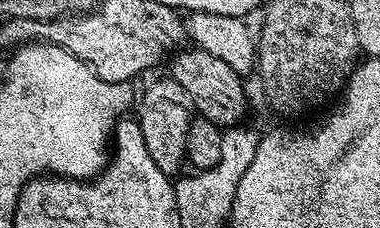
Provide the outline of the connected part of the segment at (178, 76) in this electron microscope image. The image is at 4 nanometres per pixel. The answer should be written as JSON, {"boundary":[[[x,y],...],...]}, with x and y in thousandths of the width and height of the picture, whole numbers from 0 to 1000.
{"boundary":[[[526,215],[487,219],[468,219],[453,246],[442,325],[463,364],[482,373],[482,390],[492,390],[492,425],[503,425],[526,518],[550,522],[584,566],[626,553],[655,469],[655,434],[645,421],[647,351],[576,250],[555,250],[555,232]]]}

